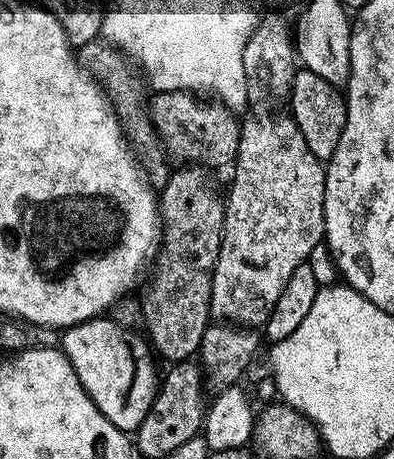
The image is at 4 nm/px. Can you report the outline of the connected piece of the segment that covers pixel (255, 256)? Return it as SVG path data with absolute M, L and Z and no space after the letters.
M283 112L255 113L252 117L246 118L244 116L242 118L239 130L239 154L235 156L233 172L235 172L235 178L231 181L231 190L226 190L225 193L223 238L221 239L221 247L219 248L219 258L213 271L211 312L216 318L233 325L240 327L263 327L266 326L269 315L277 303L277 299L281 299L281 291L285 291L285 283L289 283L289 275L293 275L293 271L297 271L297 267L308 264L312 260L311 252L318 245L321 245L321 242L324 240L323 224L325 223L325 211L323 210L323 204L325 203L325 179L327 178L327 171L324 162L319 161L317 155L313 155L313 151L309 151L309 146L305 144L305 139L302 137L295 120L286 112Z

